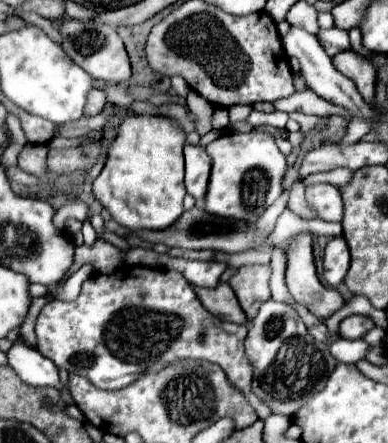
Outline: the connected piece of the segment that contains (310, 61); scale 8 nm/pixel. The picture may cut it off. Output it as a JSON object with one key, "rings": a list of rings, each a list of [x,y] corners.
{"rings":[[[293,27],[293,33],[287,33],[283,37],[283,49],[287,55],[291,57],[297,57],[299,63],[301,63],[301,73],[307,81],[307,85],[317,93],[321,95],[323,99],[327,99],[329,103],[337,103],[337,105],[343,105],[347,107],[353,117],[371,117],[371,107],[365,103],[365,99],[357,93],[355,89],[355,83],[349,81],[345,75],[341,75],[333,63],[331,63],[331,57],[325,53],[325,49],[321,47],[321,43],[317,41],[315,35],[309,35],[305,29],[299,29],[299,27]]]}

